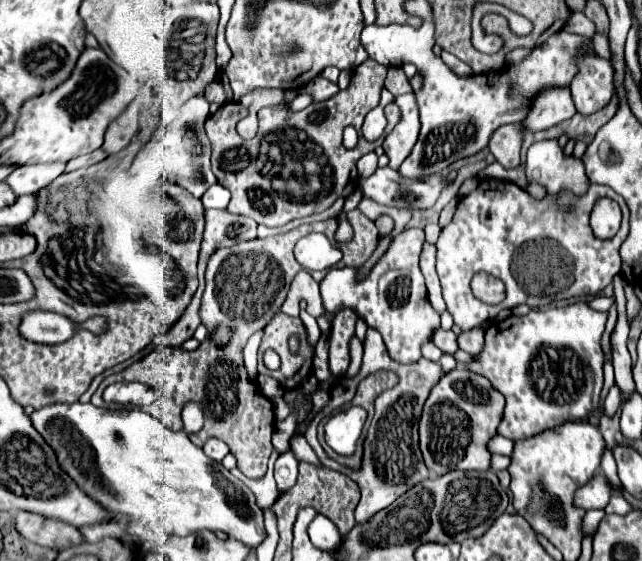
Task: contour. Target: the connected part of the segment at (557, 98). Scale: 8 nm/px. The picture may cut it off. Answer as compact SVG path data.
M549 88L535 98L533 108L531 108L529 116L525 118L525 126L527 126L527 130L545 130L563 120L569 120L575 114L577 114L577 110L573 106L569 90L567 88L557 88L557 90Z

